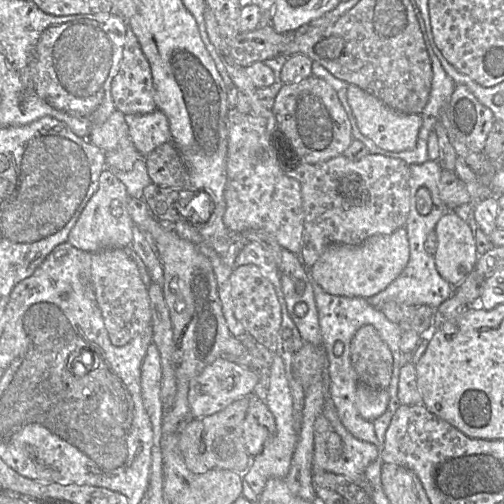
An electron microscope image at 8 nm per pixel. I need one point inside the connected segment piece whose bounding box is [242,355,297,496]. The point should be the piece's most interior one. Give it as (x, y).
(274, 460)

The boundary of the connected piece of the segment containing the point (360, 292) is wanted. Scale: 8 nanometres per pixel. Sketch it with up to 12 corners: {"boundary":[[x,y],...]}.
{"boundary":[[407,232],[329,244],[310,276],[331,295],[370,298],[406,267]]}

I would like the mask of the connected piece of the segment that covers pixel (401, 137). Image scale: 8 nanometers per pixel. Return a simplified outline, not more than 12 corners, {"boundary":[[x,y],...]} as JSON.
{"boundary":[[349,85],[360,132],[390,152],[412,150],[421,115],[394,111]]}

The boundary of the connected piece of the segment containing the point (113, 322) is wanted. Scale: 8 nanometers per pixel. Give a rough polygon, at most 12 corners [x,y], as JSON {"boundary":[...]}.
{"boundary":[[128,252],[92,253],[91,285],[111,343],[151,326]]}

